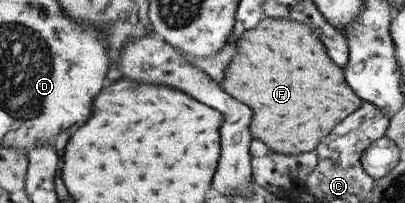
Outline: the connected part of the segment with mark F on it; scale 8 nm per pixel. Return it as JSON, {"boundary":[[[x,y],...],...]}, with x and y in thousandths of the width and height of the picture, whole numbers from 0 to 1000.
{"boundary":[[[652,84],[632,123],[632,148],[622,138],[602,158],[588,197],[583,276],[568,305],[553,433],[568,473],[588,473],[588,493],[607,493],[607,512],[627,532],[627,680],[657,690],[677,754],[736,764],[775,749],[795,680],[805,680],[835,601],[879,552],[899,502],[859,433],[844,335],[810,286],[790,187],[763,118],[709,84]]]}

